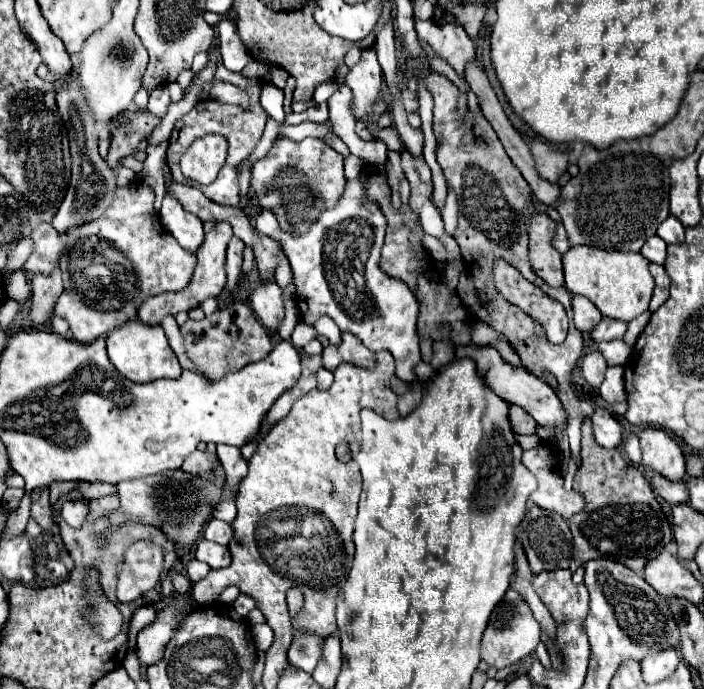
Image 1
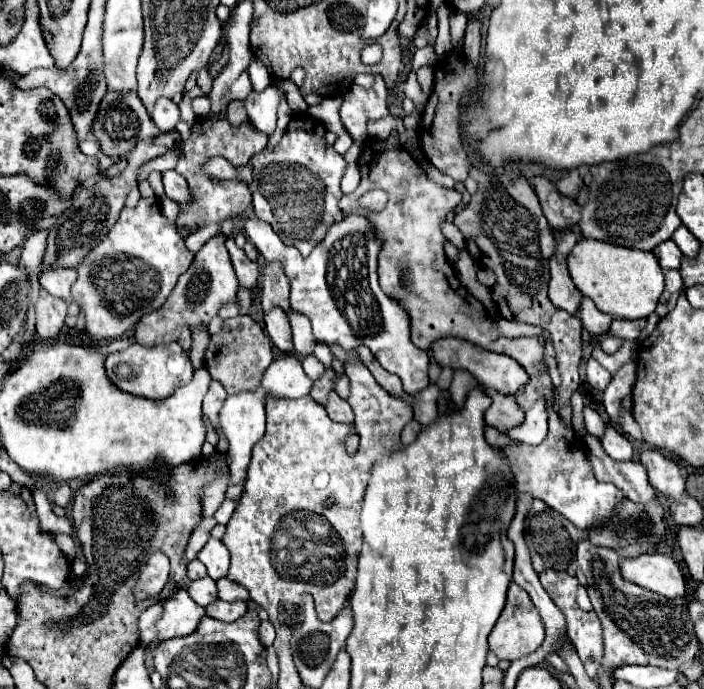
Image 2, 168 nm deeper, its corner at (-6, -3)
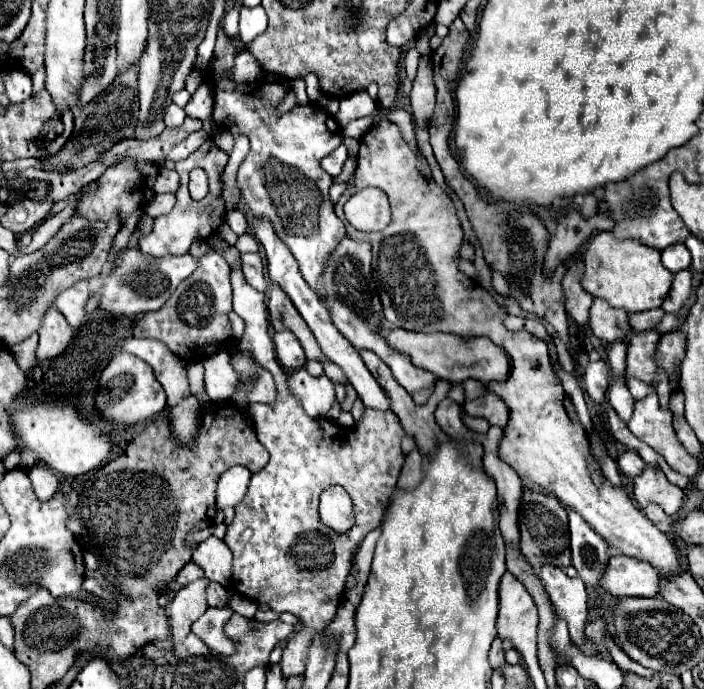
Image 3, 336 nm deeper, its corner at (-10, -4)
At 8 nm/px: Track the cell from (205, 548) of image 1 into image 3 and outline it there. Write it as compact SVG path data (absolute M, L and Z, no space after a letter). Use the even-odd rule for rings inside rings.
M209 536L193 552L193 562L205 570L205 576L221 586L231 582L231 550L227 544L215 536Z

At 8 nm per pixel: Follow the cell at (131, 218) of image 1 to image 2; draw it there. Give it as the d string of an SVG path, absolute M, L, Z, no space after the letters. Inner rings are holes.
M157 197L139 199L135 209L123 209L119 221L109 231L109 235L77 267L79 277L73 285L73 299L75 303L79 303L81 311L85 313L87 333L93 339L99 337L105 339L105 337L119 337L125 331L133 329L145 313L155 311L159 305L167 301L169 293L177 283L177 277L189 269L191 261L193 261L193 253L185 247L185 241L179 237L175 223L171 223L163 215Z

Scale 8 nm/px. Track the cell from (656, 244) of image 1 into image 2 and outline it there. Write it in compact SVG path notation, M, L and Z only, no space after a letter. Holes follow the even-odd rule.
M671 239L663 241L659 247L655 247L653 253L655 253L655 257L657 257L657 261L661 263L663 269L679 269L683 253Z

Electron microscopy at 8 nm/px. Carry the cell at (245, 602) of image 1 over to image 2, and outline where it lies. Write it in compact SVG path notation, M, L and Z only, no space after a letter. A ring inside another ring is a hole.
M213 601L211 605L205 607L205 615L207 617L215 617L215 619L221 619L221 621L236 621L243 616L243 613L247 611L247 605L243 601L237 601L237 603L227 603L227 601Z

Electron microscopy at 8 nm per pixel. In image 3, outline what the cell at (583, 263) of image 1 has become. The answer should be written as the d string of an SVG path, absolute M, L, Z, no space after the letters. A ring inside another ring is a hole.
M597 232L595 236L591 236L583 260L583 288L591 296L603 298L613 308L621 308L629 314L659 308L671 288L673 274L663 268L659 250L647 248L635 240L617 240L611 232Z

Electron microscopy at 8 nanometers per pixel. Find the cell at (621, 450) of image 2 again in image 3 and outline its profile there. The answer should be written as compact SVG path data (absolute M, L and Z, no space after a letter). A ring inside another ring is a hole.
M629 450L629 452L623 452L623 454L619 456L617 464L619 464L619 468L621 468L621 472L623 472L625 476L637 476L637 474L641 474L643 468L645 468L645 462L641 460L641 456L635 454L635 452L631 452L631 450Z

